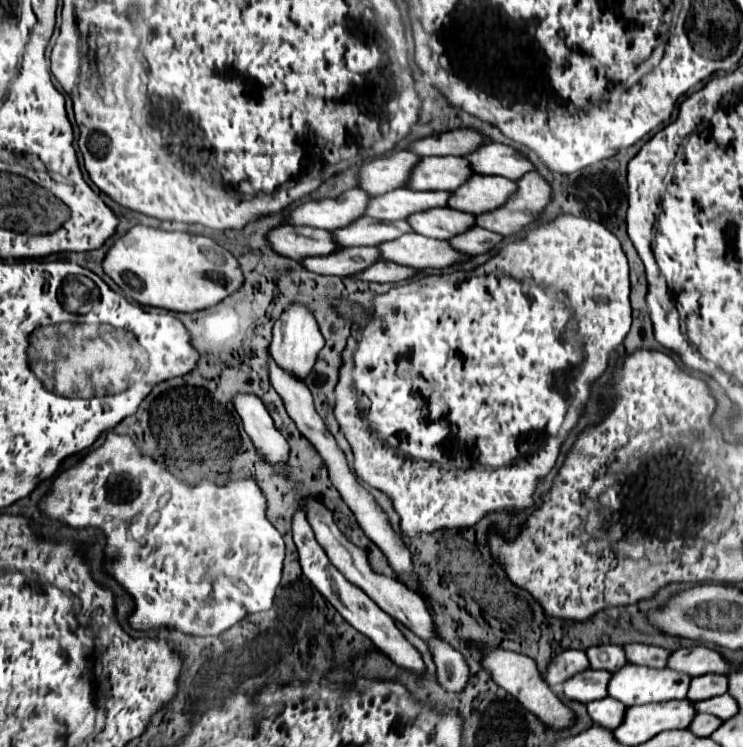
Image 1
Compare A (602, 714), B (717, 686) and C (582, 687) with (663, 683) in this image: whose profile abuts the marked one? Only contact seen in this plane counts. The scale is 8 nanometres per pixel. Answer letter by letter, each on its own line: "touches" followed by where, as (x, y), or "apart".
A: touches (618, 700)
B: touches (689, 686)
C: touches (609, 684)

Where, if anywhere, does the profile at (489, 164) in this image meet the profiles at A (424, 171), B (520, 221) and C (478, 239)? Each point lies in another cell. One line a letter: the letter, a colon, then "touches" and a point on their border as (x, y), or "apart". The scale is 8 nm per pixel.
A: touches (470, 164)
B: touches (525, 174)
C: apart

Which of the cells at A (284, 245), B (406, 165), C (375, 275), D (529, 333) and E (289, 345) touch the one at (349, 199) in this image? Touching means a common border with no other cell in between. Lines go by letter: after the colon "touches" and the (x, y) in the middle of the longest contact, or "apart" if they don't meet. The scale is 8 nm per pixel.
A: touches (309, 225)
B: touches (366, 190)
C: apart
D: apart
E: apart

